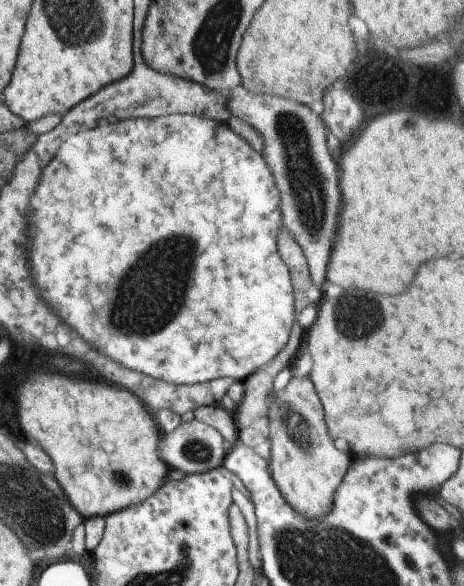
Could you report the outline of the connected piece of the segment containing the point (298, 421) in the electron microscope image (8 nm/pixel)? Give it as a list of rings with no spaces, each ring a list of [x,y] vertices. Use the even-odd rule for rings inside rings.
[[[294,376],[286,386],[276,387],[268,410],[272,480],[296,513],[320,519],[332,509],[334,493],[351,465],[350,453],[336,449],[334,439],[328,434],[323,406],[310,377]]]

